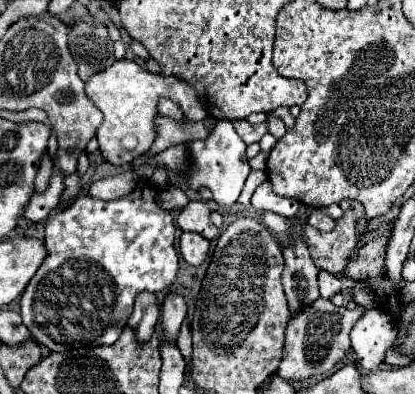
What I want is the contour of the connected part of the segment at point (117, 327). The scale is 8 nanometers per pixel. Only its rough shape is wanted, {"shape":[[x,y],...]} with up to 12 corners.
{"shape":[[140,180],[48,216],[20,298],[52,352],[114,344],[176,280],[174,216]]}

